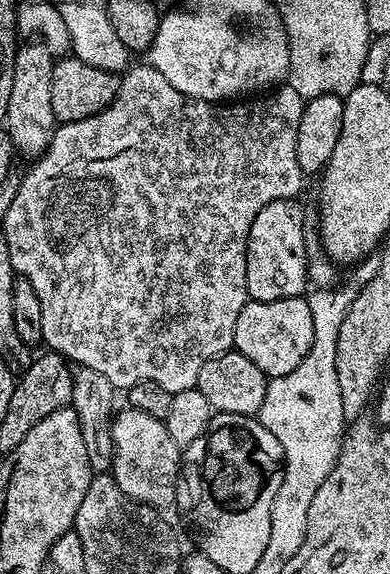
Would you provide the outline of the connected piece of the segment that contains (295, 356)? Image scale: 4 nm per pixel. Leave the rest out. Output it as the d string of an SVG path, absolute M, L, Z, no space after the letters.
M305 296L276 299L275 301L247 300L245 307L240 311L240 316L236 319L234 349L239 353L248 355L248 359L252 359L252 363L256 363L270 379L288 375L288 371L292 371L302 362L304 355L308 355L313 342L312 311L310 310L309 300Z

